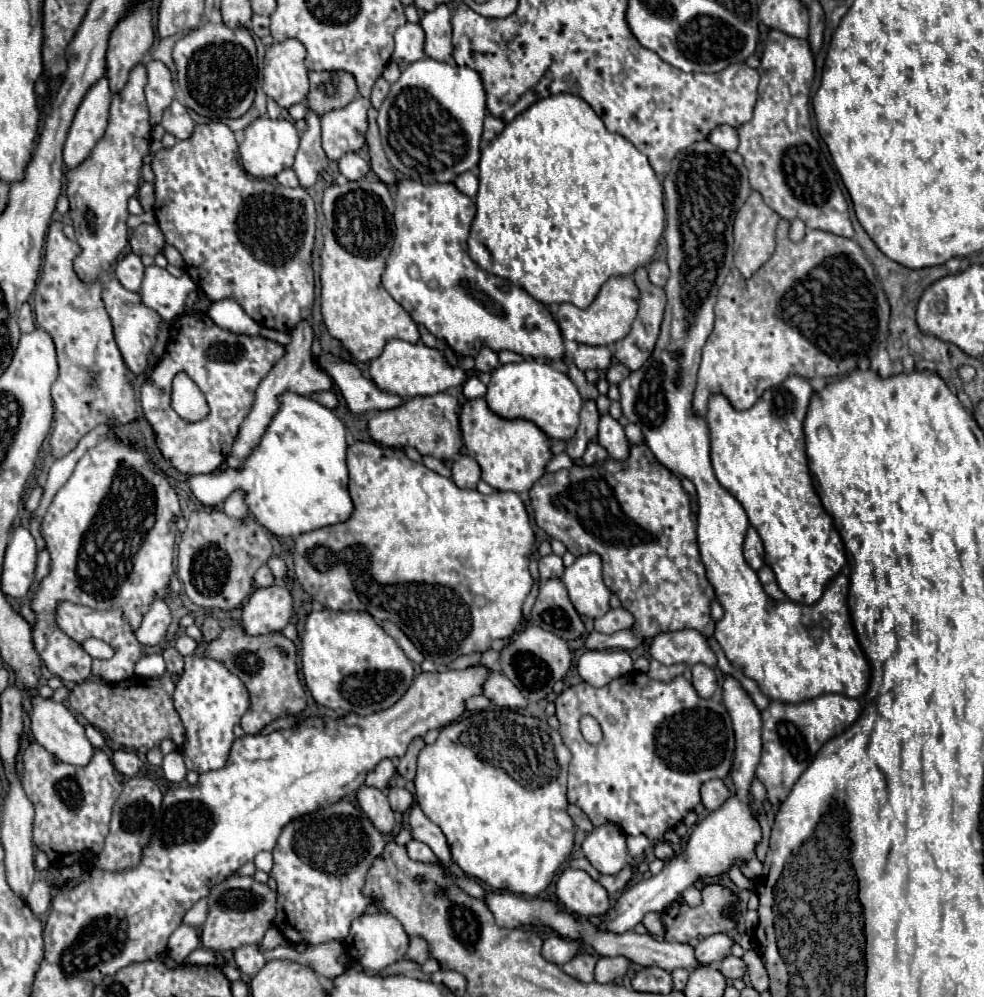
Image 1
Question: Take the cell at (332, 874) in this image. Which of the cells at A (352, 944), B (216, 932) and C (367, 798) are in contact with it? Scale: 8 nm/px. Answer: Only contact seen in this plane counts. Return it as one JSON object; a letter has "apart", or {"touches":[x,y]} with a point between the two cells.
{"A":{"touches":[350,925]},"B":{"touches":[276,907]},"C":{"touches":[370,820]}}

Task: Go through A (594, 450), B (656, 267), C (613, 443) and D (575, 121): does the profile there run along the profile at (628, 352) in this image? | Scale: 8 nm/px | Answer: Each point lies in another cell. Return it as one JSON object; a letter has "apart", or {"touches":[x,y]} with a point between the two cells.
{"A":"apart","B":{"touches":[650,280]},"C":"apart","D":{"touches":[637,268]}}

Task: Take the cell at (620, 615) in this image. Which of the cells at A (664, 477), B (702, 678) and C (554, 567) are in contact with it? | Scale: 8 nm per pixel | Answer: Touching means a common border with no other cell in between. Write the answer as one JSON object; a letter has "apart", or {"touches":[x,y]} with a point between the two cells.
{"A":{"touches":[631,613]},"B":"apart","C":"apart"}

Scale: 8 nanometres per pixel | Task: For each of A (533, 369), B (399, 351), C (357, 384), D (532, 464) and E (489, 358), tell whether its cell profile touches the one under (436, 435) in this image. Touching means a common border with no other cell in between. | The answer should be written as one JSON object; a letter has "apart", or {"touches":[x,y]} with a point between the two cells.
{"A":"apart","B":{"touches":[427,395]},"C":{"touches":[387,408]},"D":{"touches":[460,427]},"E":"apart"}

